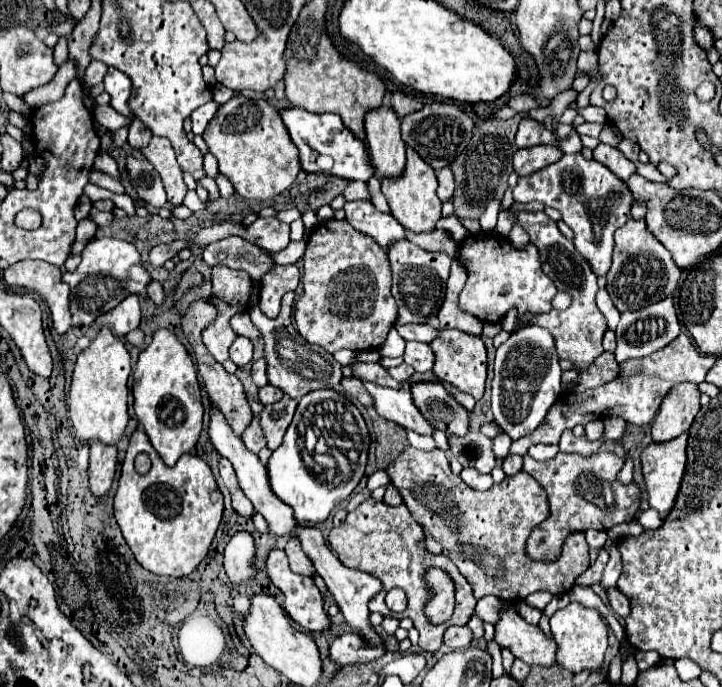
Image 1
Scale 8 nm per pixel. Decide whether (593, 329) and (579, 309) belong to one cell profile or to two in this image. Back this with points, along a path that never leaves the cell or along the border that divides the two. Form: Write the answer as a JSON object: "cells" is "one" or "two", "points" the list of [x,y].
{"cells":"one","points":[[587,319]]}

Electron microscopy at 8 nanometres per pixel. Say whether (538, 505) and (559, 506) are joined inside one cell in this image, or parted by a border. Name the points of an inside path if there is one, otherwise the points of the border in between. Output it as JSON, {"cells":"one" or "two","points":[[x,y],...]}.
{"cells":"two","points":[[522,471],[535,478],[548,495],[550,515],[545,522],[534,528],[527,541],[528,556],[532,560],[537,560]]}

